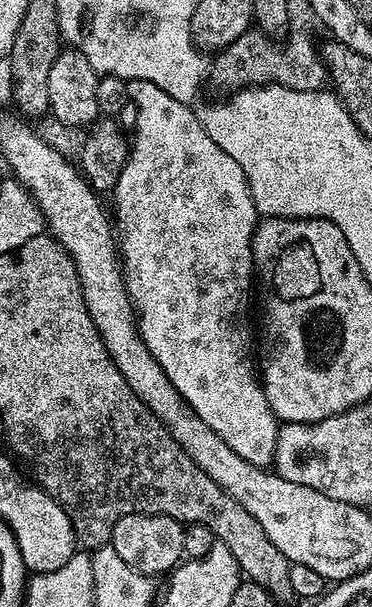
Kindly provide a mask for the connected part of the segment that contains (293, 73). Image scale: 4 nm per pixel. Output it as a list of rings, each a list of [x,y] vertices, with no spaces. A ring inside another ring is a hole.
[[[258,32],[240,35],[232,45],[215,57],[218,59],[214,66],[212,62],[212,78],[222,86],[234,86],[233,88],[246,83],[251,87],[272,85],[294,90],[321,91],[327,85],[328,71],[316,53],[316,46],[314,50],[308,39],[294,38],[282,47],[270,46],[269,42],[271,41],[267,37]]]

